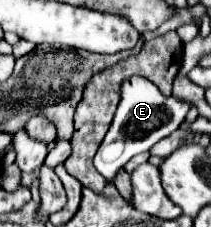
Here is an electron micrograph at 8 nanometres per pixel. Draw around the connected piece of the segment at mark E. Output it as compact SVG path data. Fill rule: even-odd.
M131 76L129 80L125 80L115 120L95 154L95 168L99 170L99 174L103 174L111 182L117 170L123 168L131 156L139 152L147 152L155 142L169 136L173 130L177 130L183 124L189 106L191 104L181 102L175 96L169 96L169 98L163 96L157 90L157 86L143 76Z

